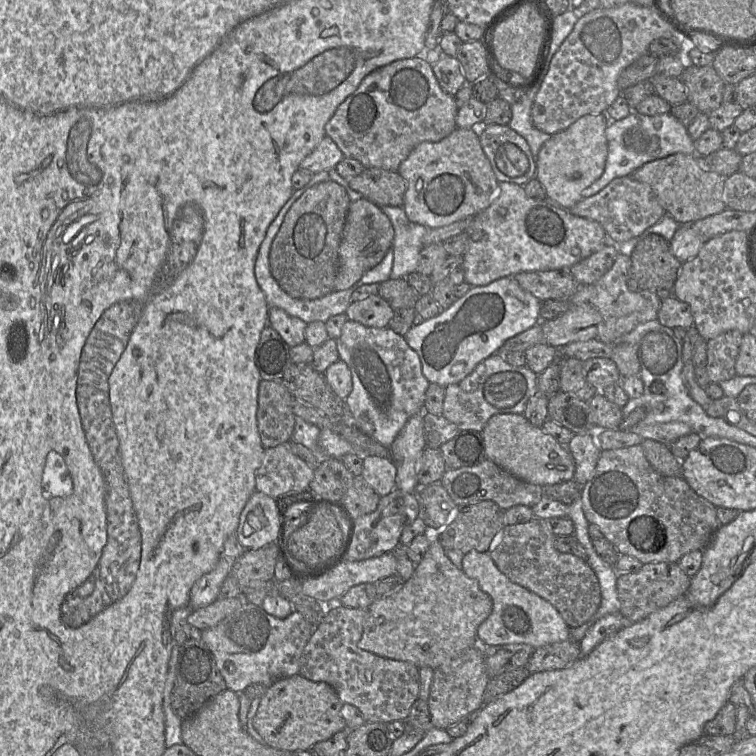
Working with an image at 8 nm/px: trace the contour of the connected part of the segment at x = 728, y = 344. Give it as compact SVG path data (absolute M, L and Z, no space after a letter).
M730 330L707 341L706 370L710 383L719 384L735 377L735 364L744 334Z

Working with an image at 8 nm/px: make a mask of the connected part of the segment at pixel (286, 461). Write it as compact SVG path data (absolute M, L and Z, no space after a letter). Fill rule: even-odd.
M286 442L265 449L255 477L256 490L277 499L289 492L307 491L314 477L314 469L295 455Z

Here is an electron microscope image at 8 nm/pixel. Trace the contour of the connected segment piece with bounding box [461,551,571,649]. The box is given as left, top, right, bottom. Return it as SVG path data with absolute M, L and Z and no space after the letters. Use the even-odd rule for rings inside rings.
M470 551L464 554L461 569L469 578L478 582L481 590L487 593L493 602L491 614L477 630L477 637L481 646L528 644L536 649L570 639L570 627L566 624L557 609L544 598L510 581L510 579L498 569L488 552Z

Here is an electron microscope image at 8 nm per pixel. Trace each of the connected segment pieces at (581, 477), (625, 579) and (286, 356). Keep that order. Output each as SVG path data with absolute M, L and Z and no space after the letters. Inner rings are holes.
M591 433L574 435L567 445L575 461L573 480L580 486L592 478L601 450Z
M658 562L645 563L640 570L633 573L619 573L617 594L620 601L620 612L629 622L639 622L653 612L668 606L674 600L687 594L691 578L681 569L678 563Z
M266 326L261 332L256 350L256 364L261 380L280 382L286 369L293 364L290 346L270 326Z

